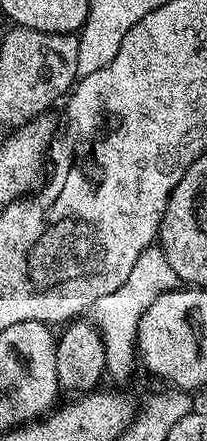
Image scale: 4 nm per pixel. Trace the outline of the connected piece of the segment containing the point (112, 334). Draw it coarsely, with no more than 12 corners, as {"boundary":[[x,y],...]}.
{"boundary":[[152,244],[129,280],[101,296],[93,321],[103,333],[107,374],[137,370],[143,313],[180,285]]}

